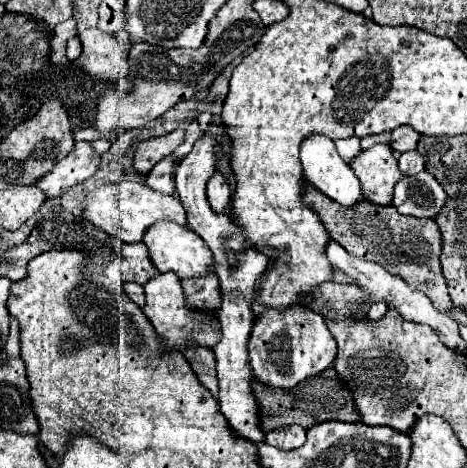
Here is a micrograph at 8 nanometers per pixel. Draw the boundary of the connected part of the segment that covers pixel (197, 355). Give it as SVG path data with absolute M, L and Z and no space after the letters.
M179 347L179 351L189 361L201 385L217 397L217 371L215 371L215 355L209 347Z

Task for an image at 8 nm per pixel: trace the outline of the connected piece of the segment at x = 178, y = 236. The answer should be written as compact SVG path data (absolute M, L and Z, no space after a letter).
M155 223L147 233L143 243L149 249L151 263L161 271L173 271L179 279L193 279L193 277L205 277L215 273L215 261L213 253L207 247L207 243L191 229L177 227L177 223Z

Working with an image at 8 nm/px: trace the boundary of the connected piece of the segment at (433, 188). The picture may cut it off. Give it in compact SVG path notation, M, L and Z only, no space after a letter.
M421 171L413 177L403 177L397 183L393 207L401 215L435 219L445 207L445 199L447 195L437 179L431 173Z

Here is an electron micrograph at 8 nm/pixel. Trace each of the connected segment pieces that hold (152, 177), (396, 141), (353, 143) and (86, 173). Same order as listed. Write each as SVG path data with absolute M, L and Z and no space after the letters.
M167 155L163 157L147 175L147 185L155 191L173 195L175 193L175 167L177 167L177 159L175 155Z
M403 125L403 127L397 127L393 133L391 133L391 149L393 151L401 151L401 153L405 153L405 151L413 151L415 147L417 147L417 141L419 141L419 133L413 129L413 127L407 127L407 125Z
M357 137L339 139L339 141L335 141L335 147L337 147L337 151L345 163L351 163L351 159L355 159L361 153L361 145L359 145Z
M75 141L73 151L61 159L53 171L37 181L37 187L47 193L47 197L57 197L69 191L71 187L89 179L101 163L101 155L93 151L89 141Z

